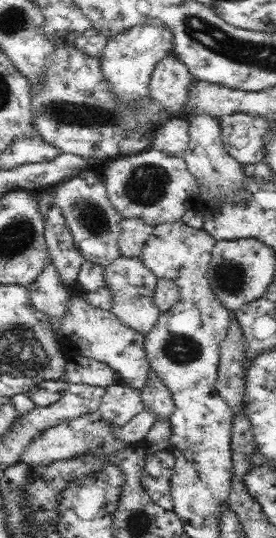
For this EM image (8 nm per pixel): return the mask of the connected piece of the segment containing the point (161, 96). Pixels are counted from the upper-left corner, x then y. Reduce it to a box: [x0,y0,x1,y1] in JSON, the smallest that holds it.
[148,53,193,107]

